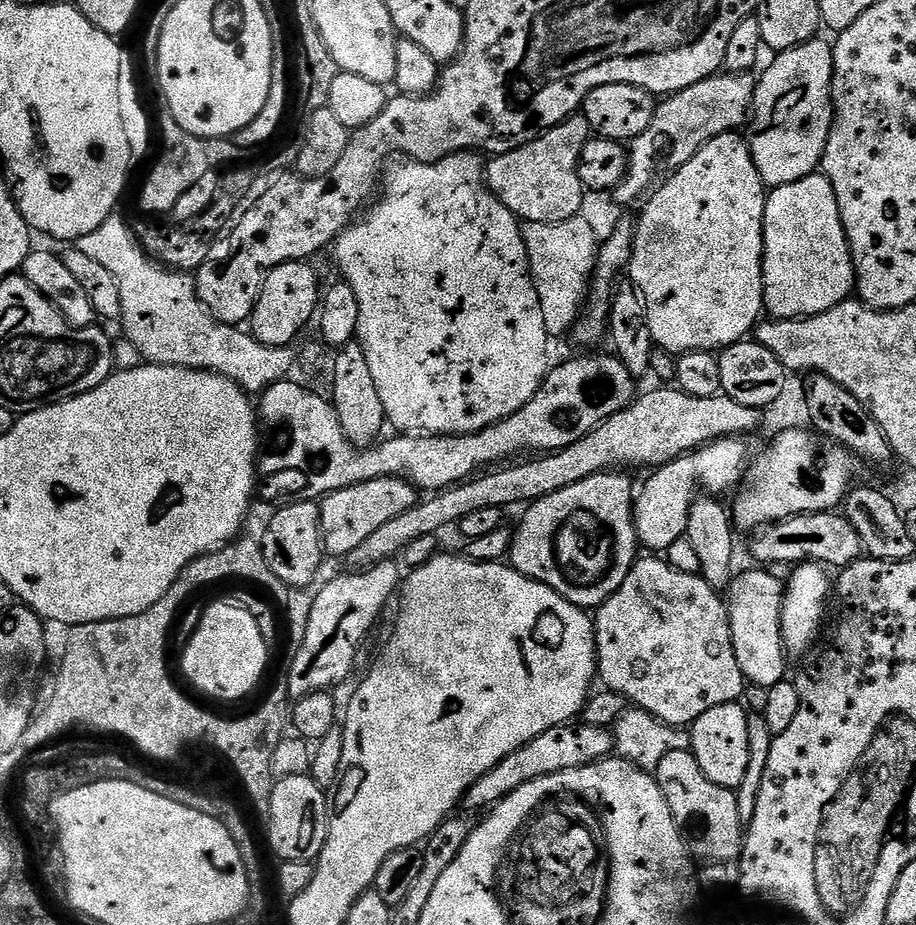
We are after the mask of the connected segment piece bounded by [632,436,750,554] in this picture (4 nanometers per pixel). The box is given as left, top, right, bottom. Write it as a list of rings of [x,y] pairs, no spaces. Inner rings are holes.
[[[734,436],[715,440],[686,456],[679,456],[677,460],[659,465],[649,475],[653,476],[645,482],[644,489],[635,493],[632,512],[632,517],[636,520],[637,541],[643,547],[645,544],[649,553],[667,553],[668,548],[674,546],[674,542],[685,539],[692,502],[698,496],[696,487],[705,488],[703,491],[708,494],[728,491],[731,493],[743,481],[750,463],[748,448],[744,443],[743,439]]]

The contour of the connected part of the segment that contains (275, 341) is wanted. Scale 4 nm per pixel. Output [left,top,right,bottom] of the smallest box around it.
[250,260,322,348]

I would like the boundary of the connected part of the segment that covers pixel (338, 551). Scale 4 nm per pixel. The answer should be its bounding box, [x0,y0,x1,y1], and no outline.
[319,476,417,557]

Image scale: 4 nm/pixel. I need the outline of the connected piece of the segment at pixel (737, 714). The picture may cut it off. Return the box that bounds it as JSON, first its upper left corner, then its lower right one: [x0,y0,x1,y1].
[690,703,750,789]

